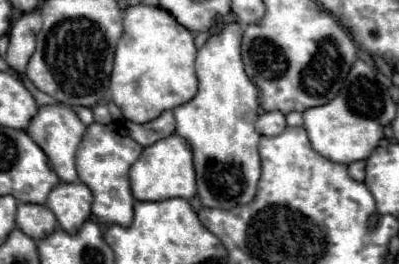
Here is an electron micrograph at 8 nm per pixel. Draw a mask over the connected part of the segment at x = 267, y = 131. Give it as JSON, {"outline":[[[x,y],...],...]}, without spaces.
{"outline":[[[273,111],[273,113],[261,113],[257,123],[255,123],[257,131],[265,137],[273,137],[273,135],[279,135],[281,131],[285,131],[287,123],[285,123],[285,115],[279,113],[279,111]]]}

